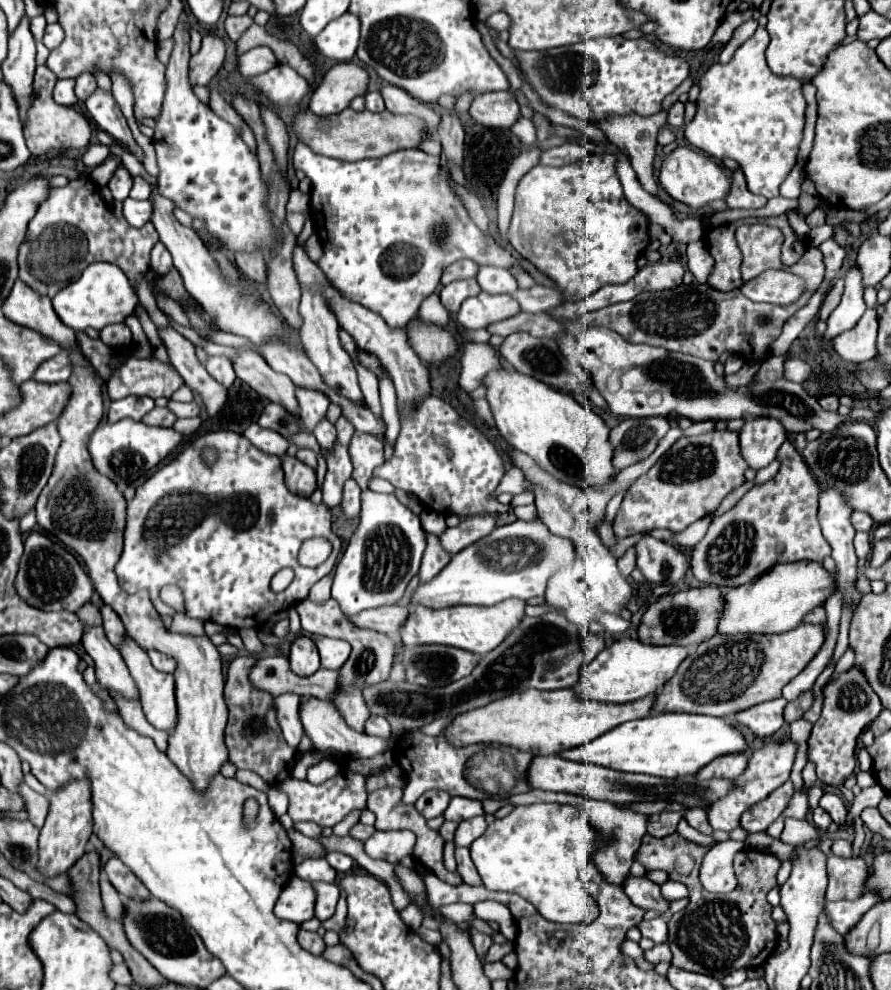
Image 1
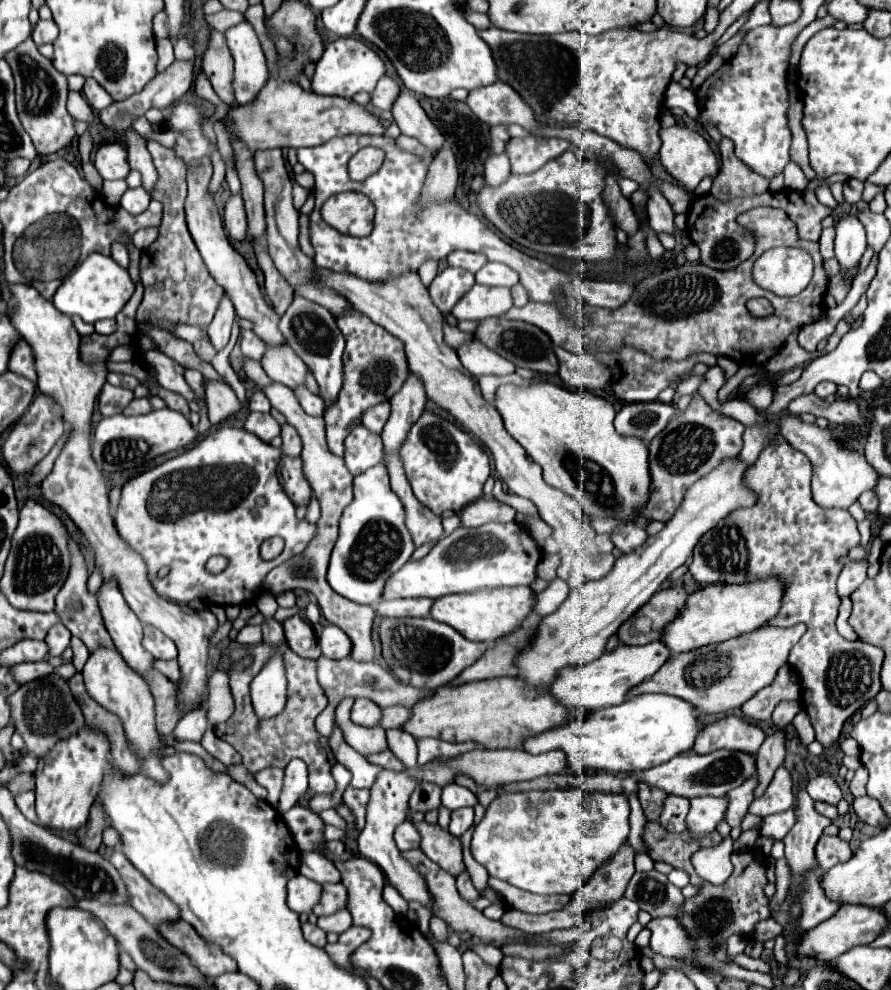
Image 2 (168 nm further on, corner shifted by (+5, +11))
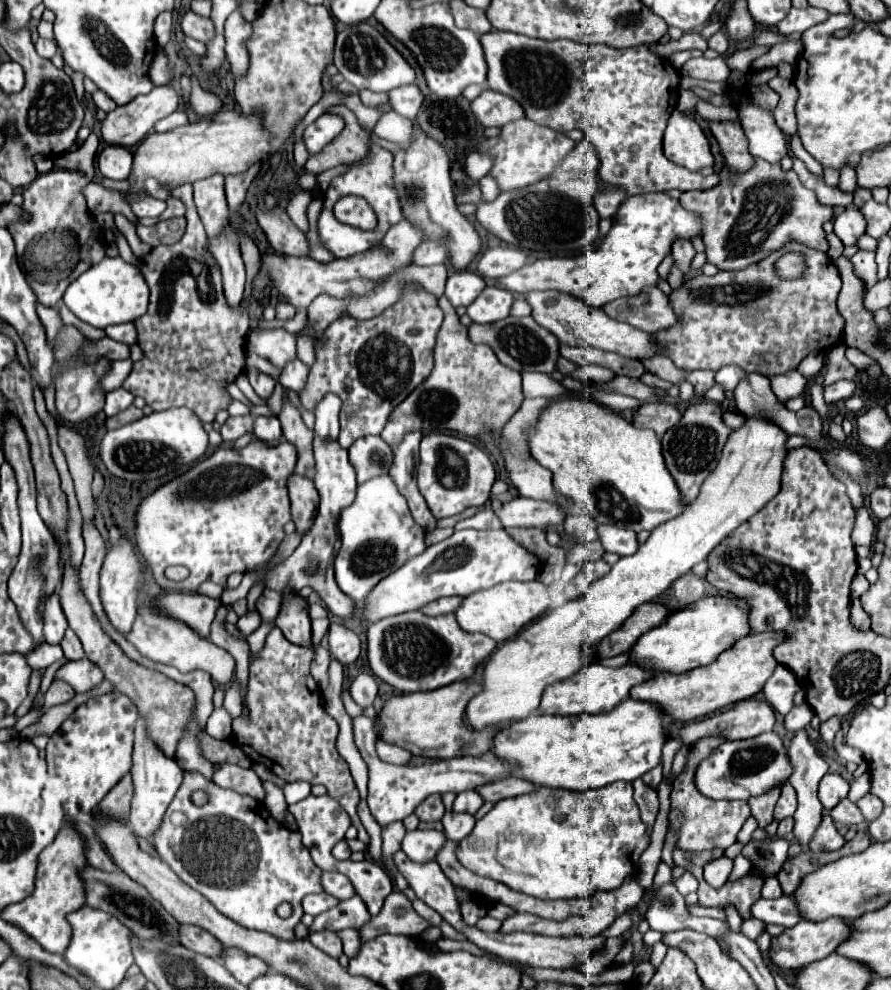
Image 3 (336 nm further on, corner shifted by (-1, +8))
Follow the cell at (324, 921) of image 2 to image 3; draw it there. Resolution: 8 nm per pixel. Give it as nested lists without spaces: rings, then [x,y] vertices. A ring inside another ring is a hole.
[[[343,929],[343,931],[339,931],[337,935],[339,935],[341,941],[343,941],[343,951],[345,951],[345,955],[347,955],[349,959],[353,959],[353,957],[359,953],[359,949],[361,949],[359,931],[355,931],[355,929]]]

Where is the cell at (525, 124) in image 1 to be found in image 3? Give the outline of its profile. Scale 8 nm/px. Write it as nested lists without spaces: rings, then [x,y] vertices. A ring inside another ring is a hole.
[[[469,153],[467,155],[465,173],[473,181],[479,181],[481,177],[485,177],[489,169],[491,169],[491,157],[489,155],[481,155],[481,153]]]

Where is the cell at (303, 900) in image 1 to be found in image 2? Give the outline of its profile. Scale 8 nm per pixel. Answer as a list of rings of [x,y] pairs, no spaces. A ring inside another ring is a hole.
[[[297,874],[289,880],[287,884],[287,906],[297,912],[297,914],[303,914],[303,912],[311,912],[313,904],[317,904],[321,896],[321,884]]]

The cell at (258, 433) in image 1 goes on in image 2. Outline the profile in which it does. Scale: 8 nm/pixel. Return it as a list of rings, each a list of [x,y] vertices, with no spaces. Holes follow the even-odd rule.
[[[251,412],[245,420],[245,430],[259,436],[265,442],[271,442],[275,436],[281,434],[281,426],[271,414],[261,414],[261,412]]]

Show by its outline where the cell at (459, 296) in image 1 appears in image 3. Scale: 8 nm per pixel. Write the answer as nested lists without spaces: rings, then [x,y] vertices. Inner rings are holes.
[[[457,271],[447,279],[445,295],[453,307],[473,303],[485,289],[485,279],[475,271]]]

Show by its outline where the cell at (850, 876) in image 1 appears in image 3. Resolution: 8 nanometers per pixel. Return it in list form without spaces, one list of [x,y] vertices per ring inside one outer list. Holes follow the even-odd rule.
[[[823,811],[823,819],[809,843],[811,851],[837,851],[839,847],[843,847],[845,839],[839,835],[831,815],[827,811]]]

